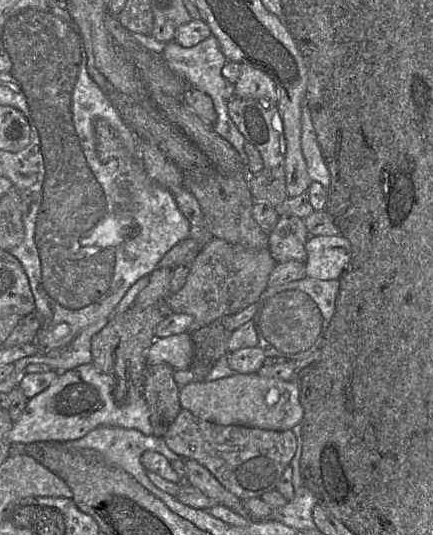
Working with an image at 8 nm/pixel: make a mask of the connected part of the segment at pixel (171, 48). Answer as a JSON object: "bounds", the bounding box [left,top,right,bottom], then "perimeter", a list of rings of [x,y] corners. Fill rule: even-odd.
{"bounds":[159,35,248,173],"perimeter":[[[210,35],[202,42],[190,48],[182,47],[177,42],[171,41],[166,44],[159,56],[162,58],[169,70],[182,78],[188,86],[192,86],[204,92],[212,99],[217,113],[217,120],[213,128],[238,151],[244,165],[245,173],[248,173],[248,157],[244,149],[247,141],[229,116],[229,100],[224,98],[224,90],[228,85],[228,82],[222,76],[221,70],[228,60],[223,54],[216,37],[214,35]]]}

